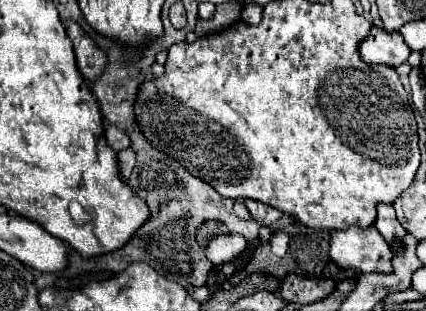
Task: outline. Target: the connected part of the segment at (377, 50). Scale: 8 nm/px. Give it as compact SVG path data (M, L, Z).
M372 28L372 34L360 44L360 54L364 62L372 64L388 64L388 66L400 66L408 60L410 48L406 46L400 32L388 34L382 28Z

